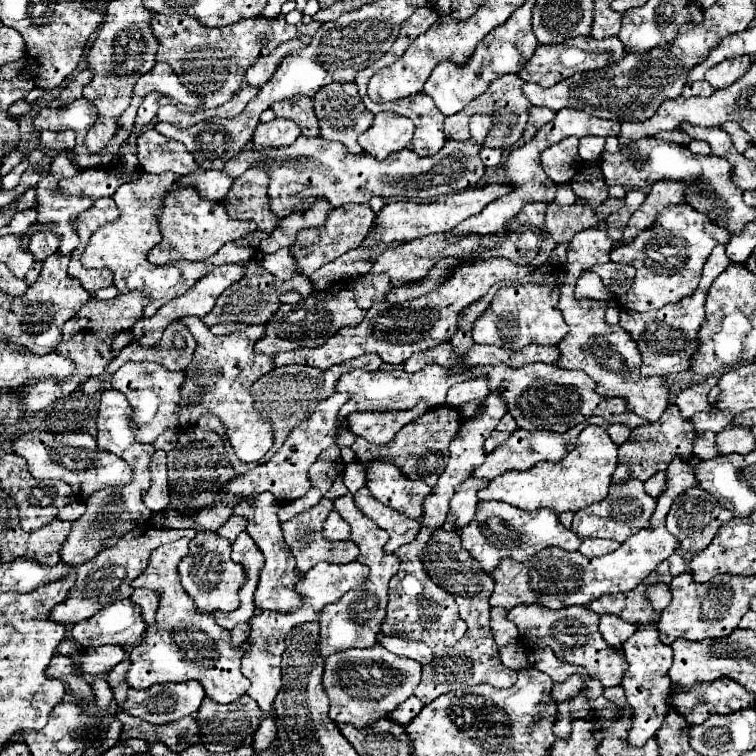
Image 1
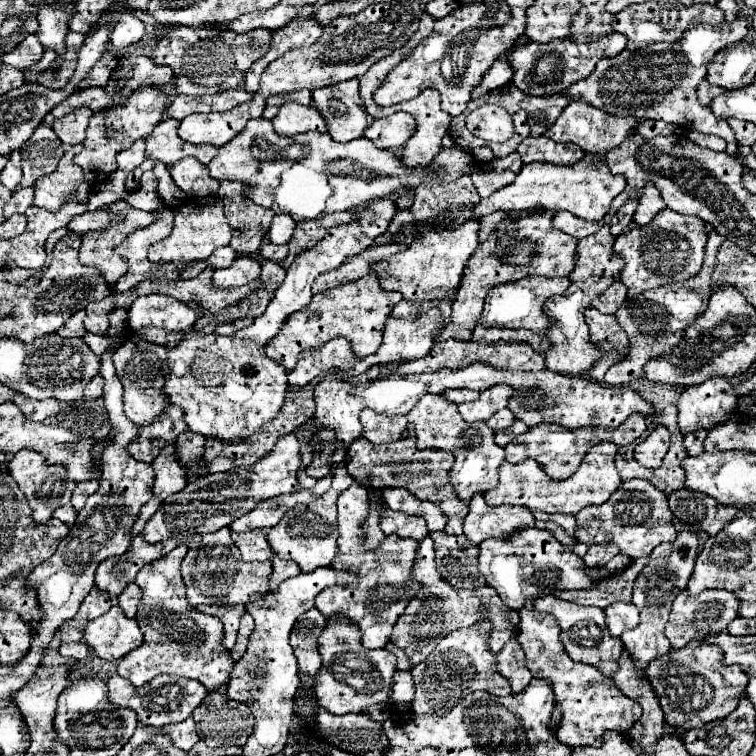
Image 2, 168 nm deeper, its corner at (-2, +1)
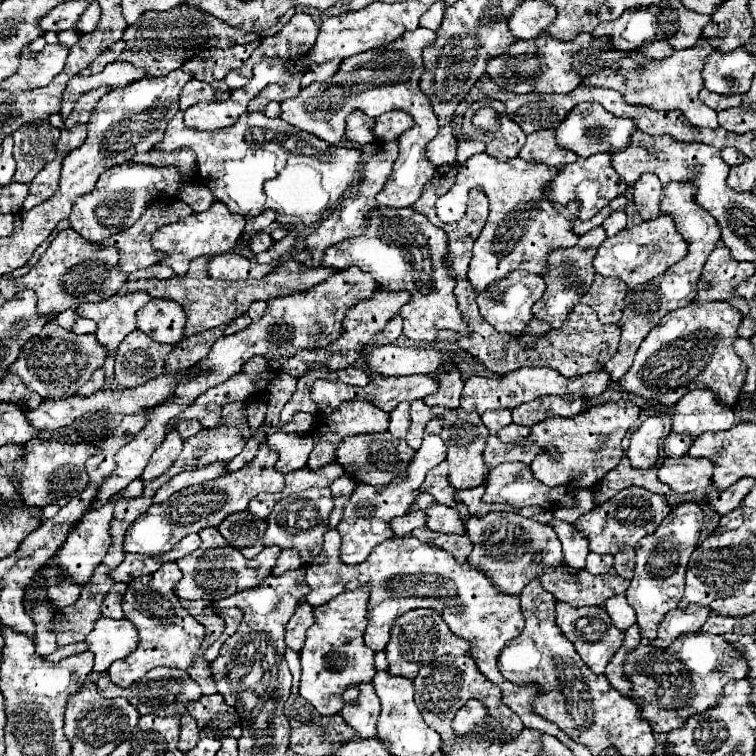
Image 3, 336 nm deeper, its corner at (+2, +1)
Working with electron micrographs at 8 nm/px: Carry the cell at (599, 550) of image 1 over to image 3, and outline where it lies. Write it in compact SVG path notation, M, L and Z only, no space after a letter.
M588 553L586 571L590 571L592 575L604 575L604 573L608 573L608 569L610 569L612 565L614 565L614 557L612 557L612 555Z

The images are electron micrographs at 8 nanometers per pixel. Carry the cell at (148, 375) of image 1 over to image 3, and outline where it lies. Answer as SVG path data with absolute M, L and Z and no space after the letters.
M132 331L120 343L116 355L116 383L120 389L132 389L162 375L162 365L172 345L152 341L142 331Z

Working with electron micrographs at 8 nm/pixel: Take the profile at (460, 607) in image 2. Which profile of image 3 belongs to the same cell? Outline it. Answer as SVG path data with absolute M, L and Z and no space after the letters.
M414 609L398 617L398 621L392 627L390 641L386 645L388 655L388 673L392 675L404 675L404 677L416 677L422 663L432 663L436 657L450 653L450 655L466 655L470 651L470 643L462 641L462 637L454 637L450 633L450 627L446 621L442 621L442 615L436 609Z

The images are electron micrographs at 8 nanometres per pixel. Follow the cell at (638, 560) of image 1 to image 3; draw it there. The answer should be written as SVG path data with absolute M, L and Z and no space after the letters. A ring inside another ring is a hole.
M512 511L488 513L482 519L470 517L466 533L474 543L468 563L476 569L482 569L482 573L486 573L494 587L510 597L518 597L522 587L526 587L532 579L540 579L546 567L558 567L564 563L562 547L558 537L554 535L554 529L532 519L524 519L522 515ZM536 557L540 557L540 561L536 561Z

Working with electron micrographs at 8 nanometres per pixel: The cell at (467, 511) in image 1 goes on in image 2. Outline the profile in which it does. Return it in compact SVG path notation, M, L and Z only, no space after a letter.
M424 395L406 417L408 423L414 425L418 449L446 449L454 455L456 463L450 469L450 479L456 495L464 503L470 503L470 497L478 491L484 493L494 489L494 485L498 483L498 465L504 461L504 449L494 443L494 431L486 421L466 423L460 417L458 407L450 405L450 401L442 401L440 395Z

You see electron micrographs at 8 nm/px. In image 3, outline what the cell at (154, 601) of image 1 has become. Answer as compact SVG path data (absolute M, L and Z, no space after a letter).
M114 583L114 587L108 591L108 597L104 597L102 603L102 615L112 617L112 619L122 619L122 597L126 593L128 585L126 583Z

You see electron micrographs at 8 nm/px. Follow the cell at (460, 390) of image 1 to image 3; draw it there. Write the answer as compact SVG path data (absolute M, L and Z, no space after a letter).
M450 369L446 373L440 373L436 377L438 391L434 395L428 395L424 403L428 407L446 407L446 409L458 409L460 407L460 393L462 393L462 379L458 369Z

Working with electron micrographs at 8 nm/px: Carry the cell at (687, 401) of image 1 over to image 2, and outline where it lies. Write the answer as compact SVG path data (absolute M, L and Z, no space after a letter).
M712 377L702 385L686 387L678 403L678 427L684 435L698 429L710 431L732 419L736 413L736 401L734 387L724 377Z

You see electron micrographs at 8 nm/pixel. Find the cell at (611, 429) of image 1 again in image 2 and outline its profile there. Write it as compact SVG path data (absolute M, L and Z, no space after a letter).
M632 413L620 427L616 429L602 429L602 427L582 427L582 429L566 429L562 425L554 425L554 423L542 423L536 427L530 427L526 433L514 437L514 441L510 441L504 449L506 449L506 461L510 463L518 463L524 459L534 459L538 465L542 465L542 469L548 473L550 479L554 481L564 481L570 477L570 473L576 473L584 455L598 443L610 441L618 447L624 447L628 443L634 443L636 439L642 437L642 433L646 431L646 421L642 413Z

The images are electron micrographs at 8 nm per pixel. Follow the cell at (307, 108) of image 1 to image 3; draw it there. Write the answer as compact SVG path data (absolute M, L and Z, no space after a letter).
M296 79L290 81L288 85L268 85L266 89L262 89L258 93L258 97L254 97L254 101L250 101L248 109L250 111L264 111L270 101L282 103L282 101L286 101L290 97L296 97L298 93L300 93L300 83Z

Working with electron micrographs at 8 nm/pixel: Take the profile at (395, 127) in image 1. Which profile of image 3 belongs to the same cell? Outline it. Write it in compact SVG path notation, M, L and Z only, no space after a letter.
M390 111L376 119L374 125L374 139L378 143L390 143L398 139L402 133L406 133L414 125L412 117L404 111Z

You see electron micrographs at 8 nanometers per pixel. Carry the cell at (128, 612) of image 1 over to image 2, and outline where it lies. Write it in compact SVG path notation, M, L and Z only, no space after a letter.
M112 605L108 613L88 623L84 639L100 659L118 661L142 645L142 631L134 619L128 619Z

